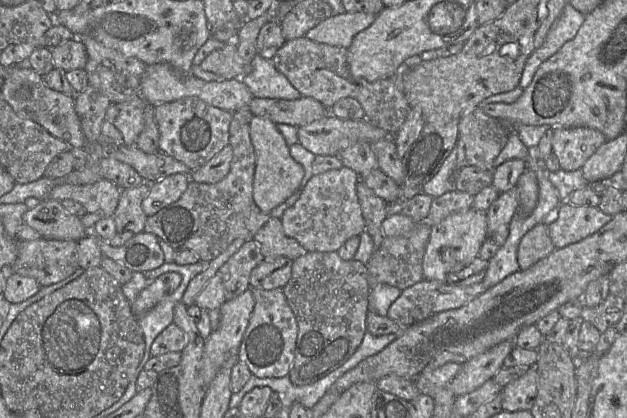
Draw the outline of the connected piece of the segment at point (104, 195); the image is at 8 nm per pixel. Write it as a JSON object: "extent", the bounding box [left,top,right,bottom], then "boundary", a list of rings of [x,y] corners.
{"extent":[49,179,122,218],"boundary":[[[101,179],[88,185],[66,183],[55,186],[49,198],[59,202],[71,199],[81,204],[87,213],[97,213],[107,218],[112,217],[116,211],[122,190],[115,183]]]}

